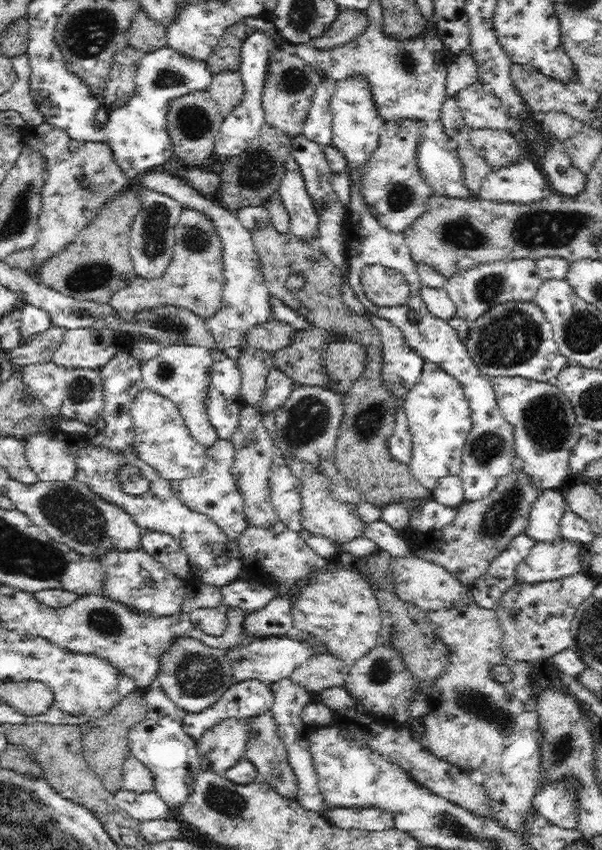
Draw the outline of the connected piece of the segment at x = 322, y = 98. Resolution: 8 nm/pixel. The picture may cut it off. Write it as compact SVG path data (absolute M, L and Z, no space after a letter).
M323 78L322 84L314 92L313 103L303 126L302 135L320 145L332 143L333 112L329 107L329 98L334 82Z

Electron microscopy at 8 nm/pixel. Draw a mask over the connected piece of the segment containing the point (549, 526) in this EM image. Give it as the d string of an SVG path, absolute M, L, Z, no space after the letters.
M562 486L543 490L531 506L530 524L525 530L532 533L537 542L562 536L559 522L568 510Z

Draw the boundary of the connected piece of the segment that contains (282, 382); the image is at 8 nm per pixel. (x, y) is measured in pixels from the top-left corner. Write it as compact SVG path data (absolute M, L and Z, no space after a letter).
M274 370L266 379L264 396L254 406L262 420L280 410L295 387L286 375Z

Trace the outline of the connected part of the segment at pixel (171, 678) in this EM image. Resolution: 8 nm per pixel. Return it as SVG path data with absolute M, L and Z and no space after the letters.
M179 639L174 646L170 654L164 656L162 672L155 684L162 687L184 712L198 714L209 710L235 684L234 669L228 652L209 648L192 639Z

